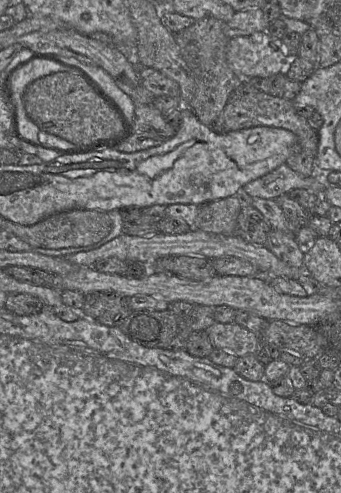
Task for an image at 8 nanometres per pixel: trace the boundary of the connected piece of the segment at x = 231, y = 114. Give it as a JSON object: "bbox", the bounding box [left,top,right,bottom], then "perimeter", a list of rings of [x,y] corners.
{"bbox":[211,81,318,158],"perimeter":[[[242,81],[231,92],[224,108],[211,127],[217,133],[227,133],[257,126],[282,128],[292,132],[297,136],[300,149],[315,158],[318,145],[317,132],[306,118],[296,113],[292,102],[283,97],[268,95],[254,88],[247,81]]]}

